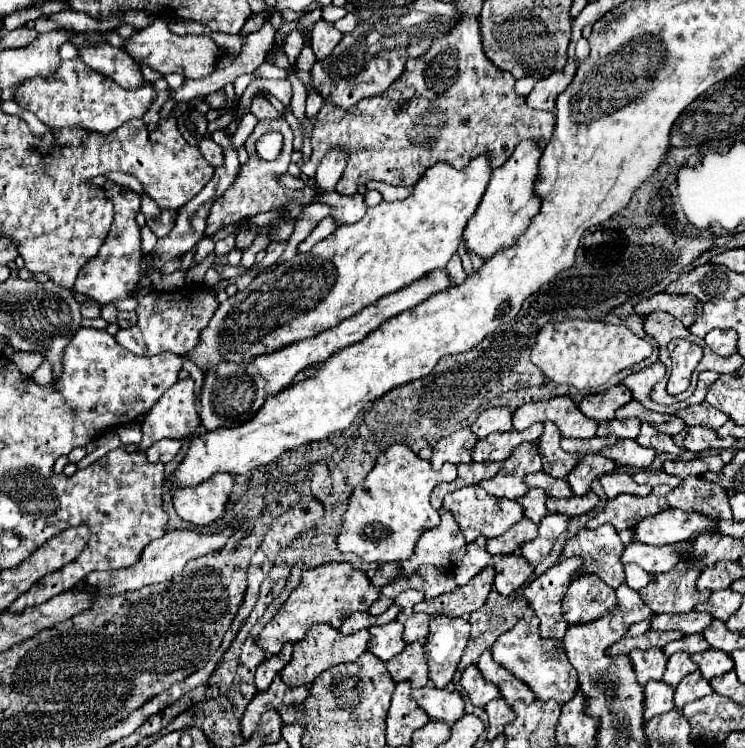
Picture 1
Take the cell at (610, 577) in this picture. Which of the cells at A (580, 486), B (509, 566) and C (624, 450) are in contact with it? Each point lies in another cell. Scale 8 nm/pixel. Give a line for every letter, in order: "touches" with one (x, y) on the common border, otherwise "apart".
A: apart
B: apart
C: apart

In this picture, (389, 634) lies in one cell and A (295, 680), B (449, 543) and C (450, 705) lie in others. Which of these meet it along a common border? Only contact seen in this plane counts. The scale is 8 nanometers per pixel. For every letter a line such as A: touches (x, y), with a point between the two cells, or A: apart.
A: touches (369, 639)
B: apart
C: apart

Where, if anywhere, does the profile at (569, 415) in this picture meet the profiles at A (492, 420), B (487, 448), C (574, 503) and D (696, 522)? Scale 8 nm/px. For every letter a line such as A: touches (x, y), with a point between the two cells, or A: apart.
A: touches (511, 421)
B: touches (528, 426)
C: apart
D: apart

